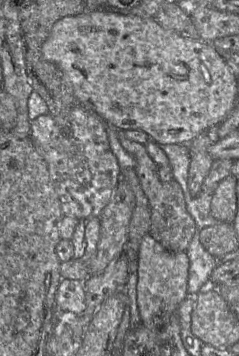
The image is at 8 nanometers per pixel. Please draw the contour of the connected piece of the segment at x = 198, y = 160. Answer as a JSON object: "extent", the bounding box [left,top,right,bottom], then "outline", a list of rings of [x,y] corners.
{"extent":[188,125,220,197],"outline":[[[219,125],[209,127],[189,144],[188,187],[191,195],[194,197],[200,193],[202,184],[213,163],[213,159],[209,154],[209,148],[220,140],[218,128]]]}

